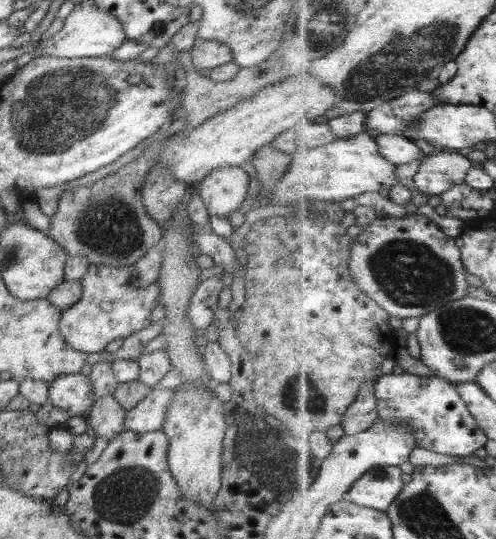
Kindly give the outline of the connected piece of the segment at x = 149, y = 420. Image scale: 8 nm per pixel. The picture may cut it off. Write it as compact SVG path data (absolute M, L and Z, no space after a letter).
M154 389L130 410L125 411L123 430L152 432L161 430L166 409L175 390Z

